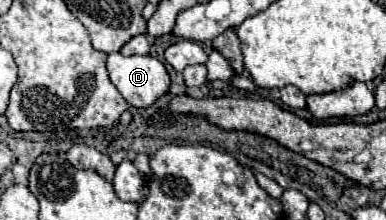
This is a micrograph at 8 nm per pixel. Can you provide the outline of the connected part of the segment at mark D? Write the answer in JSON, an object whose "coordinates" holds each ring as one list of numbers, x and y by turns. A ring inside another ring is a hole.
{"coordinates":[[110,53,106,69,110,73,110,81,134,107,148,107,168,93,170,77,166,67,150,55,124,57,120,53]]}

